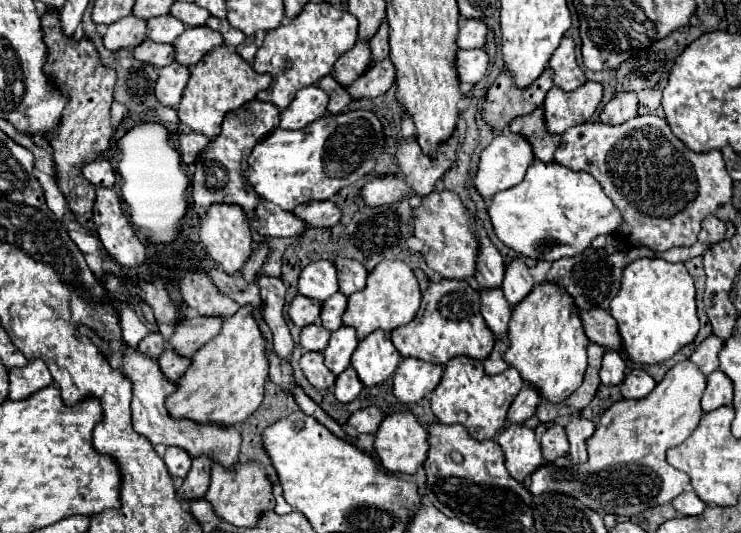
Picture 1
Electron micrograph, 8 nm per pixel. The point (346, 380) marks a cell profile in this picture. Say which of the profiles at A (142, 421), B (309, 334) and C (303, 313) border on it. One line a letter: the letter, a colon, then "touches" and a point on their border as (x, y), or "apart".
A: apart
B: apart
C: apart

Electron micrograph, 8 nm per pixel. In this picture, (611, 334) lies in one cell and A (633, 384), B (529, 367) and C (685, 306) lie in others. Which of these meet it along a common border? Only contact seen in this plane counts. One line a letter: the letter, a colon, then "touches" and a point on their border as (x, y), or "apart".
A: apart
B: touches (582, 326)
C: touches (616, 329)

